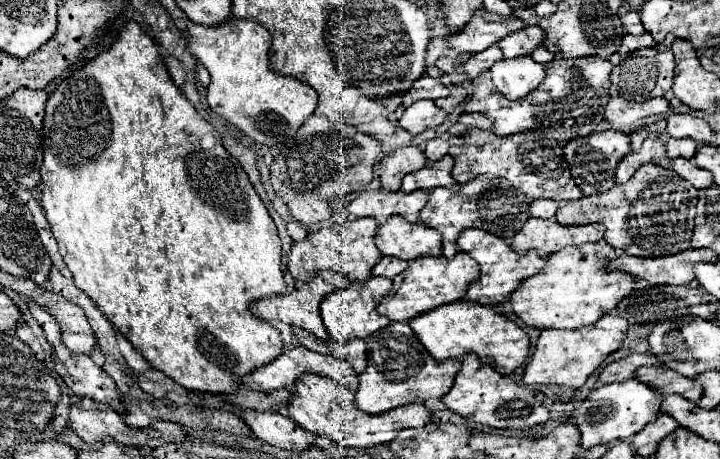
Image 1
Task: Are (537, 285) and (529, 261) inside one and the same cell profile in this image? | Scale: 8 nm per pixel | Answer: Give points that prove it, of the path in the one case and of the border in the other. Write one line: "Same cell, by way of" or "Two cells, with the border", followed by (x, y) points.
Two cells, with the border (508, 299), (509, 295), (517, 289), (523, 279), (527, 279), (527, 277), (536, 275), (541, 271), (546, 263), (545, 258)

